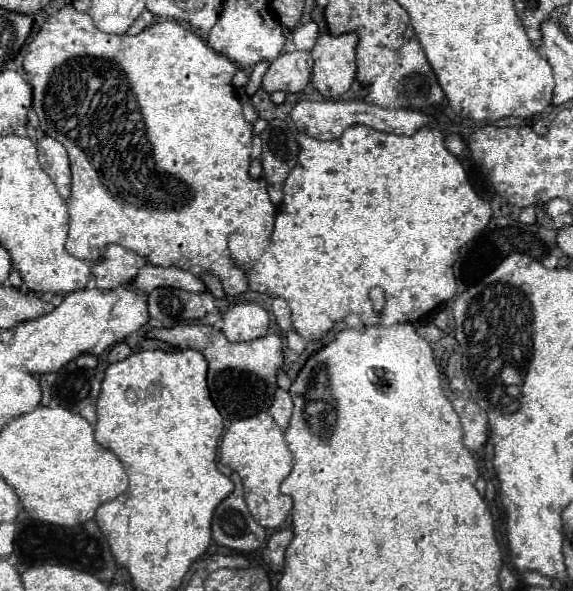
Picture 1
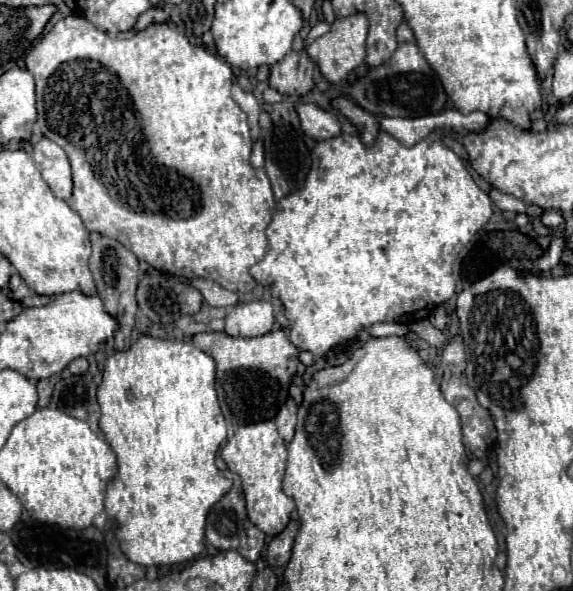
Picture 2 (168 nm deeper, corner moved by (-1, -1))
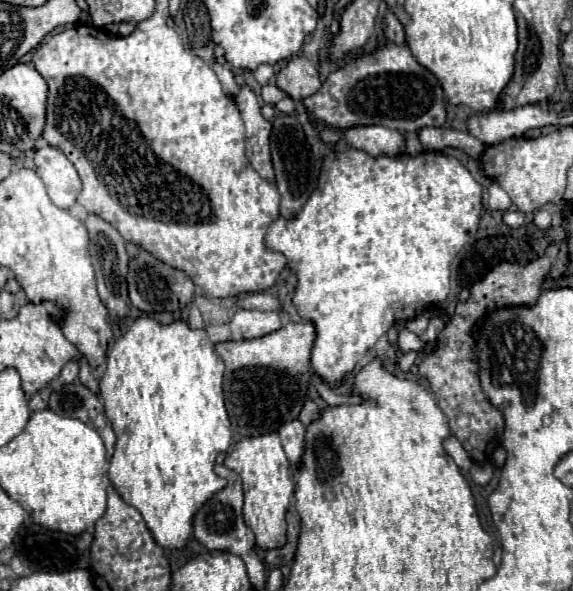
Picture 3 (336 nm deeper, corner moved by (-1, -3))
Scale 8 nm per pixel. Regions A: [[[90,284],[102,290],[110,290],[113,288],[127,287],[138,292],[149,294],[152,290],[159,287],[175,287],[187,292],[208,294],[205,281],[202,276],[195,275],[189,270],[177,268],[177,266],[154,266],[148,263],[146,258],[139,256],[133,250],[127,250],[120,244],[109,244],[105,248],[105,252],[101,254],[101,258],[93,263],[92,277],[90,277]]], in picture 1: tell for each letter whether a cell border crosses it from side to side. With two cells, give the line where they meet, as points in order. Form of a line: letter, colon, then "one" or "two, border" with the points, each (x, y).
A: two, border (147, 263), (133, 277), (132, 287)

